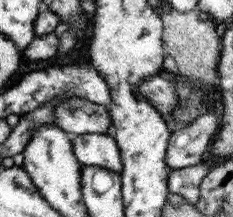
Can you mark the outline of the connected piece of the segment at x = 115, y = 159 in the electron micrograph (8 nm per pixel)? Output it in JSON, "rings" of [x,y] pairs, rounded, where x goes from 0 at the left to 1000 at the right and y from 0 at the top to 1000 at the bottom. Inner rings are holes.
{"rings":[[[361,618],[313,645],[318,700],[352,760],[408,760],[511,806],[519,737],[498,654],[459,618]]]}

